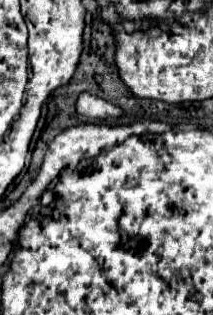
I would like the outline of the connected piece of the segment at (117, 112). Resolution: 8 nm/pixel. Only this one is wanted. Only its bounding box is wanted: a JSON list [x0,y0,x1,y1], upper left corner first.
[77,94,123,120]

